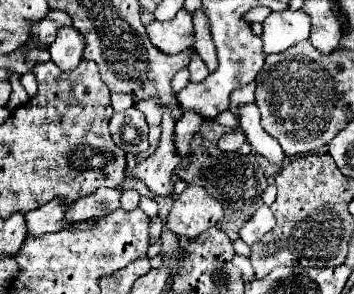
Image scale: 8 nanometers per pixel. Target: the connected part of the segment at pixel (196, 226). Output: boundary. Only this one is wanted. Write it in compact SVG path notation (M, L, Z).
M188 185L170 209L166 227L178 237L196 239L196 235L222 221L222 205L200 185Z

